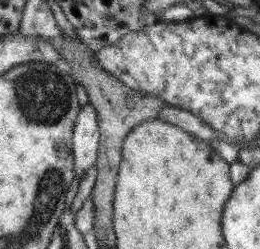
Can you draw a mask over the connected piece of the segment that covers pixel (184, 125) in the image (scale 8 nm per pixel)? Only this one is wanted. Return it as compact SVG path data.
M167 106L162 111L158 111L156 117L172 125L176 125L193 136L199 137L207 142L209 139L220 139L220 136L216 134L216 130L212 130L212 126L189 111Z

